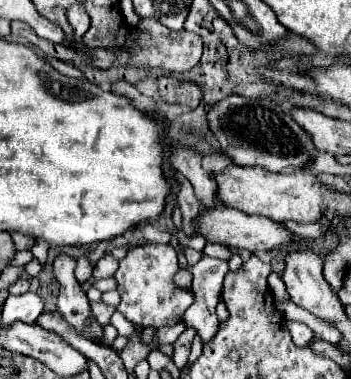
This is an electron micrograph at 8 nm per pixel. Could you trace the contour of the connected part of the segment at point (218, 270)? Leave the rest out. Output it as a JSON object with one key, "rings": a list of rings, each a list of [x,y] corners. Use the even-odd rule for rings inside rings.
{"rings":[[[202,256],[192,268],[192,292],[194,304],[184,314],[184,324],[194,328],[202,340],[208,344],[218,332],[218,318],[216,318],[216,304],[220,300],[220,288],[224,276],[228,274],[228,262],[216,260],[210,256]]]}

